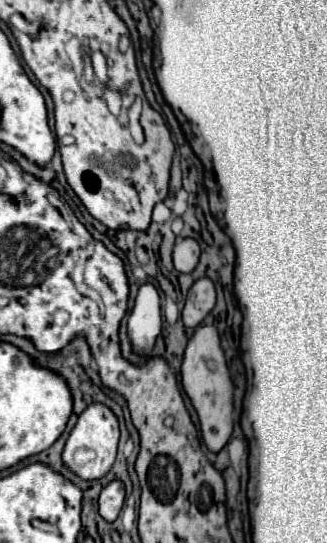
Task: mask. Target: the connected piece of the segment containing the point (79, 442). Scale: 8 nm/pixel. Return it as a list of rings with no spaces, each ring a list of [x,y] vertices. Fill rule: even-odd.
[[[92,403],[84,409],[72,433],[68,435],[68,441],[62,451],[62,461],[72,473],[76,473],[84,481],[102,479],[110,471],[116,459],[118,439],[120,439],[120,429],[118,429],[118,419],[114,417],[114,413],[100,403]]]

